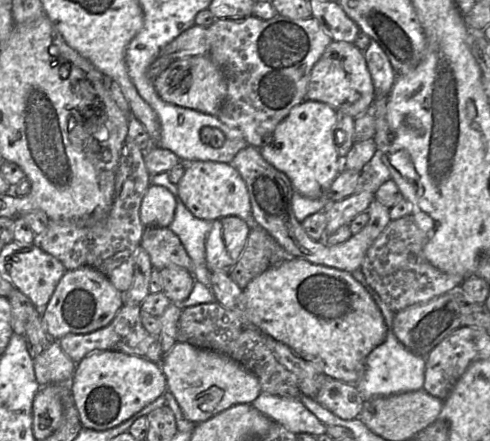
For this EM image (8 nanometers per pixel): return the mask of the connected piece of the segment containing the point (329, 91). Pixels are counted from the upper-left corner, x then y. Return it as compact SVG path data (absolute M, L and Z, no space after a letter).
M332 41L311 70L305 99L325 103L353 118L365 113L375 99L375 88L363 51L354 44Z

